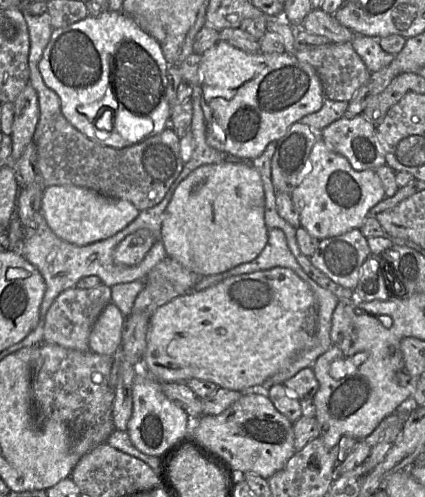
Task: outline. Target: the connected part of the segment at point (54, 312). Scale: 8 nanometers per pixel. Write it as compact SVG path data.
M102 283L90 289L73 287L61 292L46 313L43 342L80 351L90 350L90 332L99 315L109 303L111 303L111 288Z

